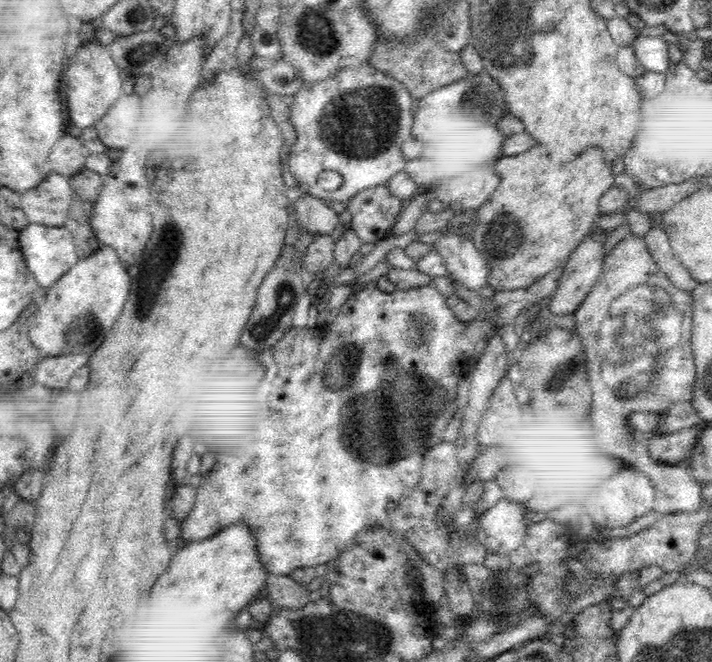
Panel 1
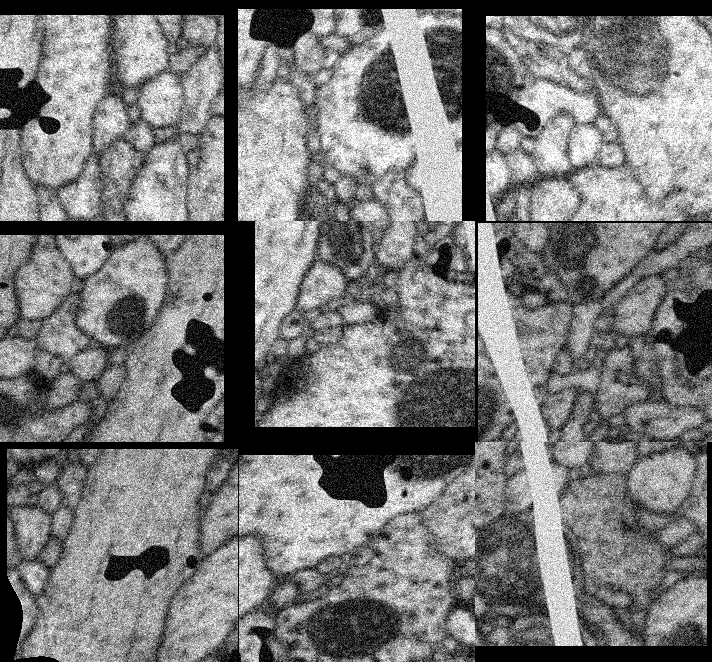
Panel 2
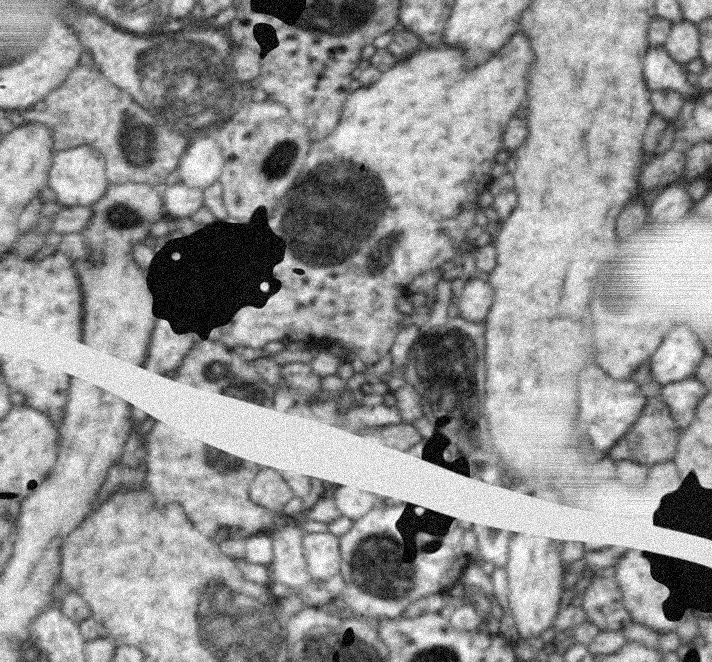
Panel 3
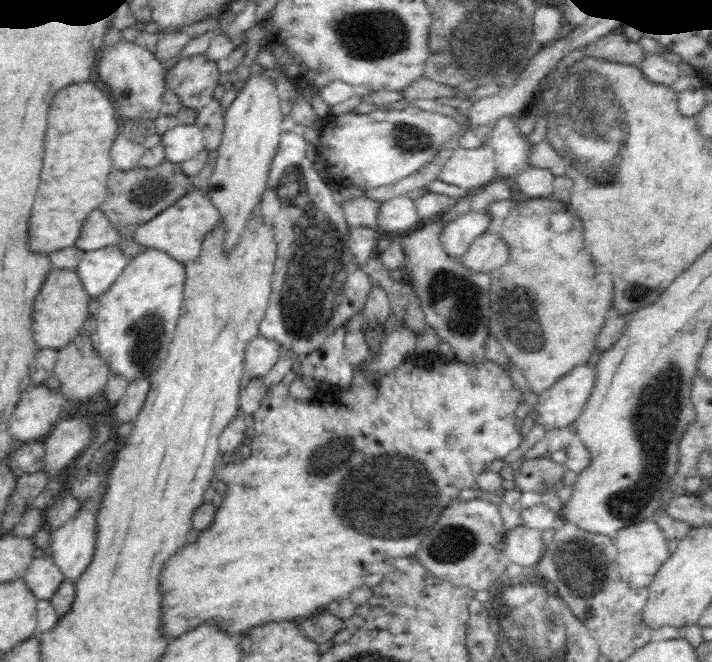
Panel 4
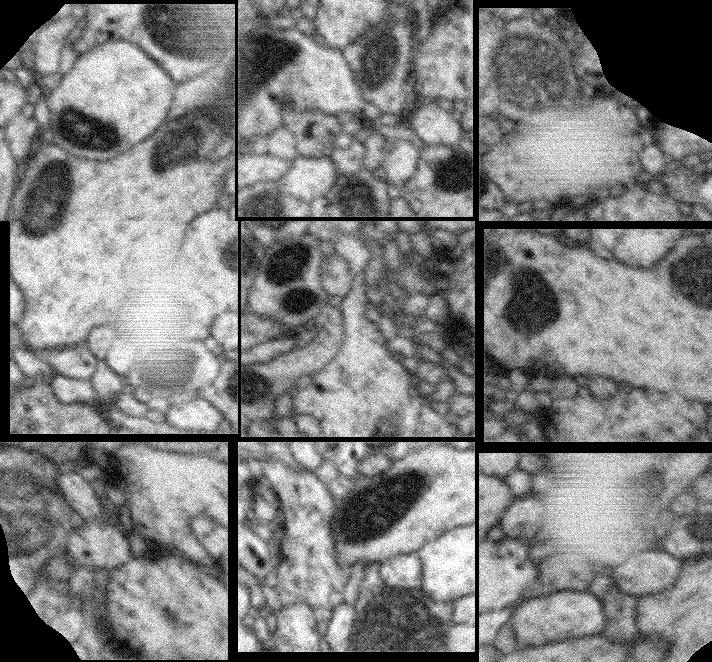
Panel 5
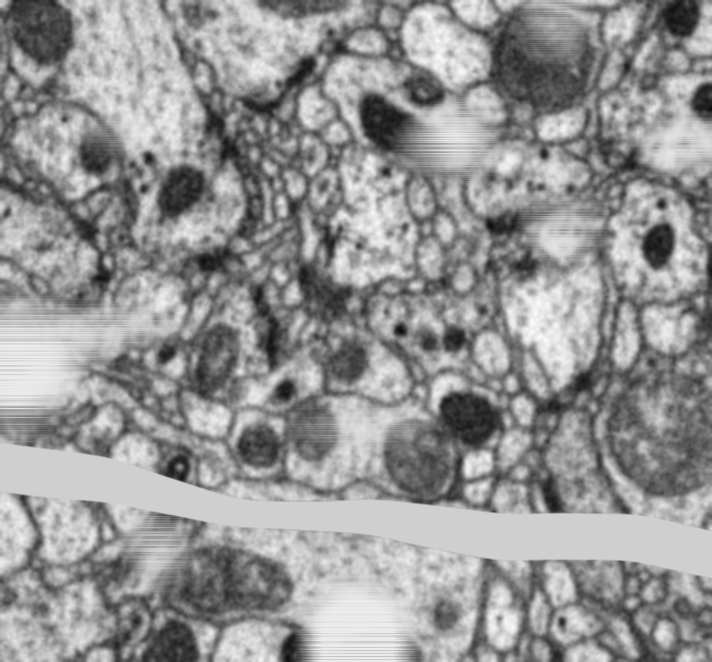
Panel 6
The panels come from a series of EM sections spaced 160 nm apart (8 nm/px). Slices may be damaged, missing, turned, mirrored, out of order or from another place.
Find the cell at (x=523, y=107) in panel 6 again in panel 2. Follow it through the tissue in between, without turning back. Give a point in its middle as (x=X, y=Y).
(x=118, y=166)

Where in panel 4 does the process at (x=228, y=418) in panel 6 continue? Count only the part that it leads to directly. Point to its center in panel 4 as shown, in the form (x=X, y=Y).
(x=560, y=405)

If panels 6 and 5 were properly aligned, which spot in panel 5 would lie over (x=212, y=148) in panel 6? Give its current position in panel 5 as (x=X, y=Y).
(x=542, y=348)

